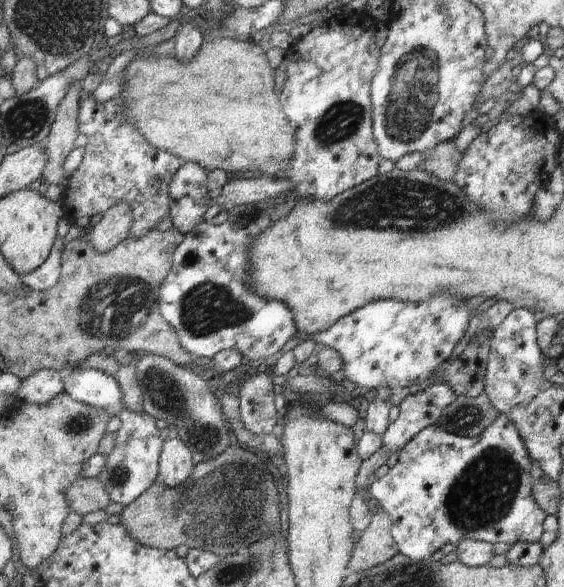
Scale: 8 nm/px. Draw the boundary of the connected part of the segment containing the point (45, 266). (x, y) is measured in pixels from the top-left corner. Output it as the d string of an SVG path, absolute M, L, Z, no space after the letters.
M64 238L55 240L48 257L39 268L30 273L19 275L23 285L27 285L36 291L49 290L58 280L61 274L61 257Z

